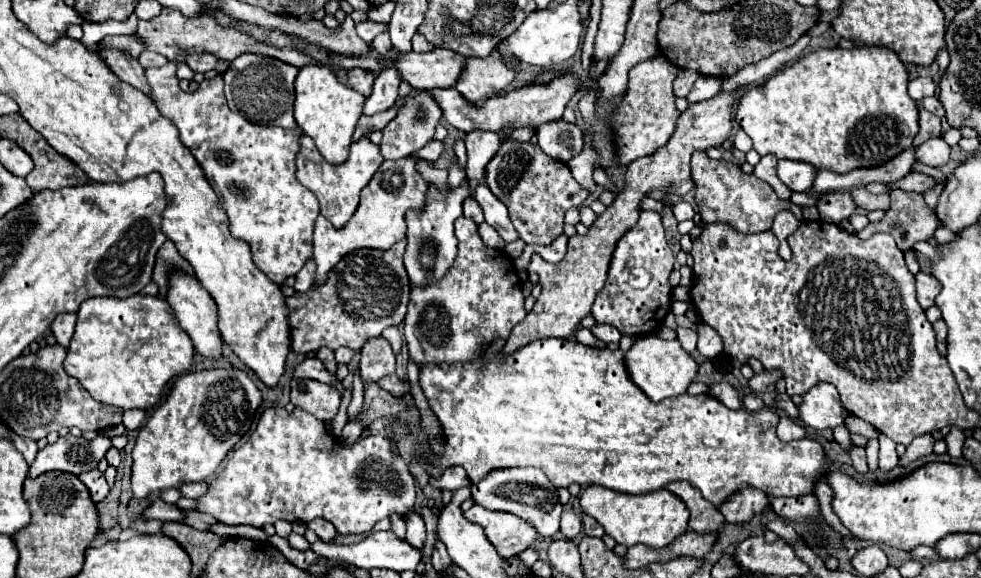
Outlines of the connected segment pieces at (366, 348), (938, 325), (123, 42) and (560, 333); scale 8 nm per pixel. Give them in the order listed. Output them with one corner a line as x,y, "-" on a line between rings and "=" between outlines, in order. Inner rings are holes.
366,339
360,349
360,373
364,381
378,381
394,373
396,355
386,339
=
938,319
934,323
934,331
936,331
936,341
938,341
938,351
942,355
946,355
946,323
942,319
=
130,35
130,37
104,37
104,39
100,41
100,45
122,49
122,51
130,53
134,59
138,59
140,53
146,49
144,43
142,43
138,37
134,37
134,35
=
738,91
726,95
718,93
716,97
688,105
688,109
678,117
674,135
670,141
660,147
654,155
640,157
634,163
628,165
626,171
626,187
616,195
614,203
606,213
598,215
594,225
590,227
588,235
572,235
568,239
568,251
564,259
556,265
546,263
538,253
532,255
532,261
528,265
528,271
536,271
540,277
542,293
536,299
532,311
512,329
504,351
512,353
518,347
524,347
526,343
532,343
536,339
546,337
570,337
576,333
580,321
584,315
590,313
596,293
606,283
608,265
612,259
612,251
618,243
618,239
634,227
640,215
640,203
644,197
648,197
654,191
662,193
676,193
684,197
690,189
694,189
694,181
690,177
690,157
694,151
706,151
708,147
720,147
724,139
730,137
732,129
732,105
734,95

